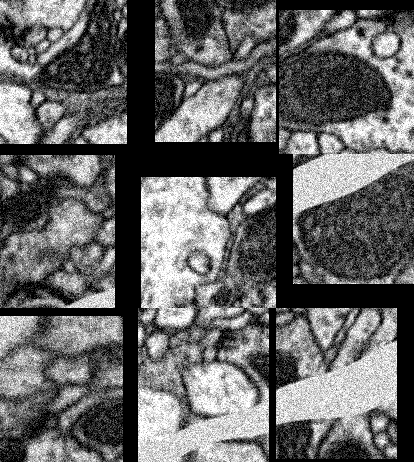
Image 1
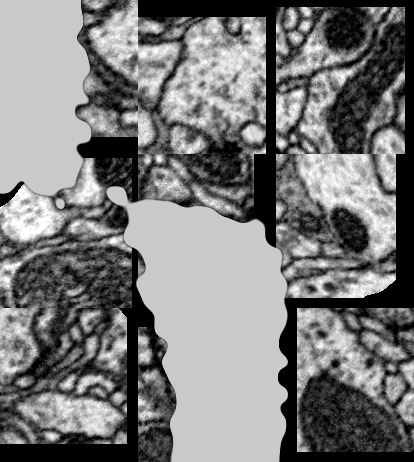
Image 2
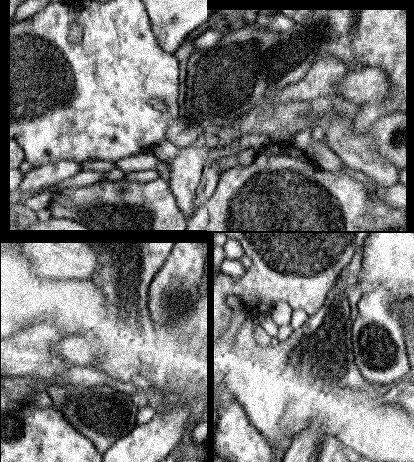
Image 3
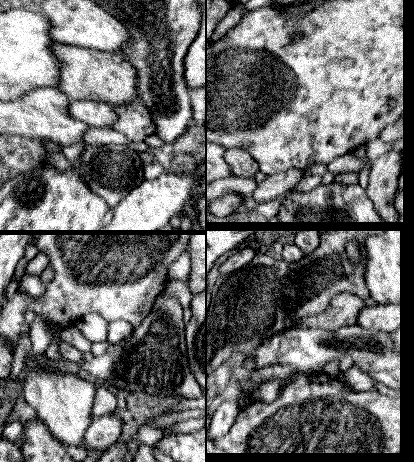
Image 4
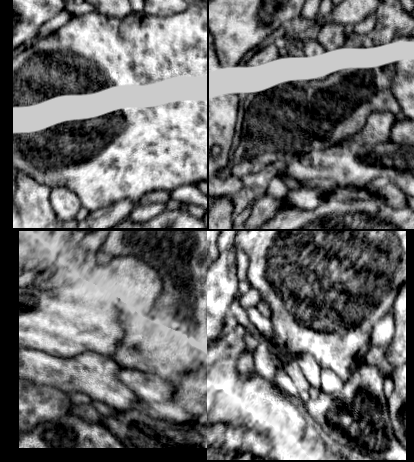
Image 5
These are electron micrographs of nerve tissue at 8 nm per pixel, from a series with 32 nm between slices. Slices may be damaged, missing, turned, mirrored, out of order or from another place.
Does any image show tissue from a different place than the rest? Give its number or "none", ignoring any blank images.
none

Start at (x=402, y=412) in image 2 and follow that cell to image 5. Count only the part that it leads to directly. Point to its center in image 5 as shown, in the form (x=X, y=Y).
(x=34, y=200)

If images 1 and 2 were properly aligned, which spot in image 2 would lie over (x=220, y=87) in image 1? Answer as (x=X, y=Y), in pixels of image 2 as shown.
(x=32, y=414)

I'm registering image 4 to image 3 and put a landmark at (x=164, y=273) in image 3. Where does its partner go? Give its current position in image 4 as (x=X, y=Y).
(x=197, y=43)

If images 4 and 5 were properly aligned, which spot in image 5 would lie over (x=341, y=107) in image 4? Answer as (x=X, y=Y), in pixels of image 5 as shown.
(x=177, y=141)

